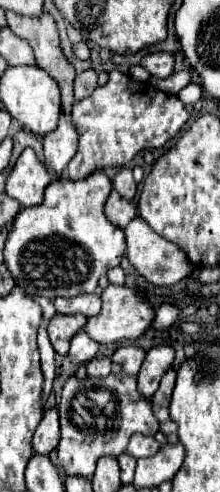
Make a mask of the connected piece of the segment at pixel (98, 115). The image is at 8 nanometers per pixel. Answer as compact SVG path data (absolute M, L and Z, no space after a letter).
M111 70L105 86L97 86L91 96L73 102L71 122L79 134L79 150L67 166L67 176L71 180L81 180L95 170L121 168L141 150L161 148L175 138L187 118L189 112L177 96L161 92L151 84L135 82L119 70Z

